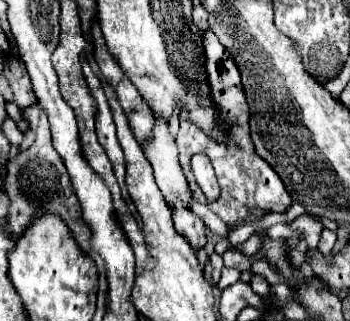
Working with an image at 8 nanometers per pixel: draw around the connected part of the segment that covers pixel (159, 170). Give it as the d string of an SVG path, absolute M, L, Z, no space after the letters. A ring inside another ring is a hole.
M156 124L152 140L148 142L148 148L144 148L144 152L154 168L156 184L164 192L164 198L172 200L172 196L180 196L180 200L188 204L190 188L178 162L178 148L164 124Z

